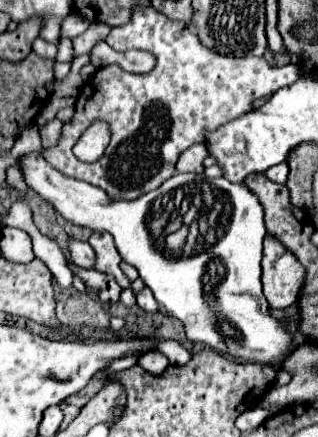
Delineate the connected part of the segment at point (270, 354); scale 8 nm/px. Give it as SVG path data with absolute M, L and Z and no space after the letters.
M40 152L22 156L20 164L28 188L48 200L66 222L92 232L110 232L114 236L122 260L138 270L144 284L154 292L158 304L184 324L190 342L202 342L220 354L270 364L274 368L282 368L284 360L290 358L294 352L294 336L280 324L280 320L270 316L268 302L262 294L260 260L262 240L266 236L264 212L258 198L244 184L232 184L224 178L212 180L214 190L228 194L232 206L232 218L228 218L224 238L220 238L212 250L196 254L196 258L172 258L166 254L152 254L150 230L152 222L168 222L168 202L174 198L168 186L160 186L132 202L116 202L110 200L104 190L60 174L44 162Z

